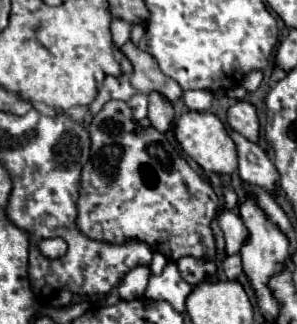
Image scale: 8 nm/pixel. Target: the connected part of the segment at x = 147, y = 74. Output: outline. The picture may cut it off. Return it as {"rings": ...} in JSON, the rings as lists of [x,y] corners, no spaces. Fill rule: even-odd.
{"rings":[[[128,41],[124,47],[122,47],[122,51],[128,55],[128,59],[132,61],[132,65],[134,65],[134,75],[132,75],[132,85],[134,85],[134,89],[138,91],[138,93],[144,93],[144,95],[150,95],[150,93],[160,93],[160,95],[164,95],[170,103],[176,103],[180,97],[182,97],[182,87],[174,81],[174,79],[170,79],[170,77],[166,77],[162,71],[160,71],[160,67],[158,67],[158,63],[156,63],[156,59],[150,55],[150,53],[146,53],[146,51],[140,51],[132,41]]]}

